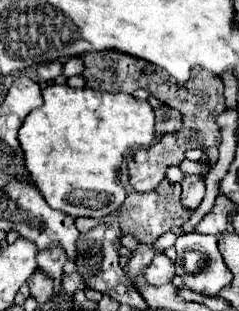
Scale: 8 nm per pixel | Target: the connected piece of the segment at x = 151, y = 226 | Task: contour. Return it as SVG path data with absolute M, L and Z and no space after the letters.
M122 164L120 168L120 178L122 178L122 184L126 186L126 192L128 192L128 210L126 210L126 218L130 218L128 222L120 222L120 230L124 234L132 234L134 238L138 238L140 242L150 242L154 238L158 238L160 234L168 232L172 226L182 226L184 222L190 220L190 216L194 214L194 210L190 208L184 208L180 204L180 184L172 184L168 180L162 180L160 186L154 190L154 192L136 192L130 182L128 182L128 170L126 170L126 164Z

